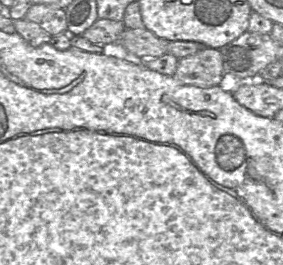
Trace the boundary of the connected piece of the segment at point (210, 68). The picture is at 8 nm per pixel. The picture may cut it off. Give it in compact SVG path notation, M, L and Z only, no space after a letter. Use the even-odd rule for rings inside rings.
M202 47L196 53L178 59L173 77L188 85L219 86L224 76L223 60L218 48Z

